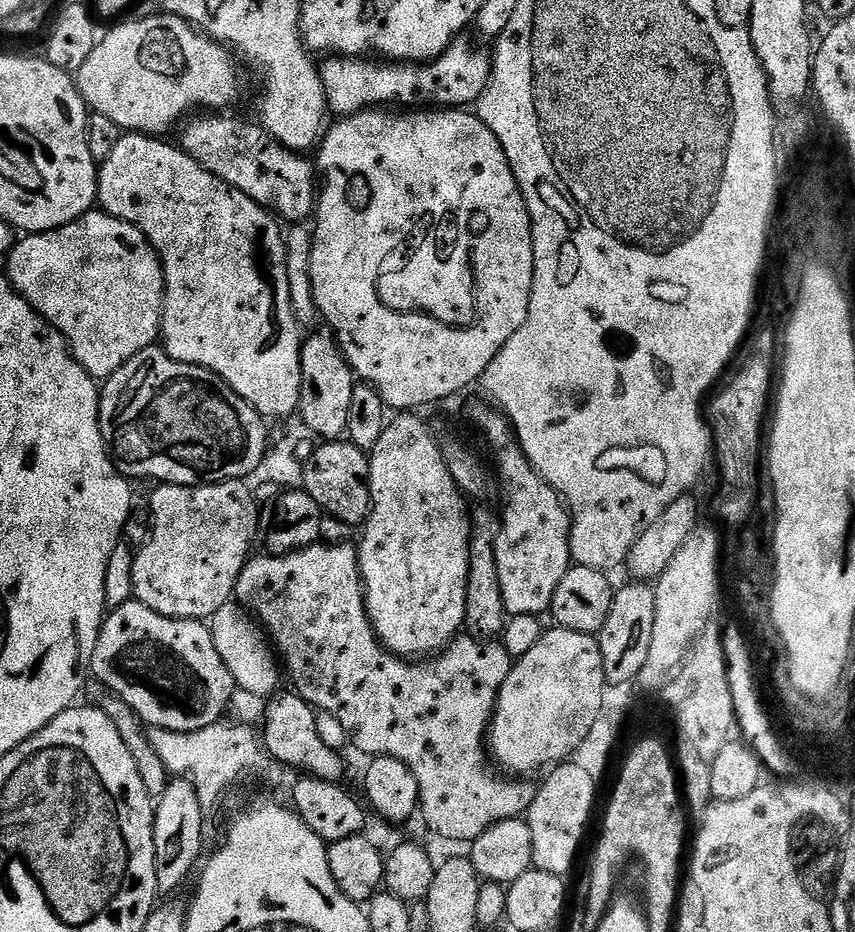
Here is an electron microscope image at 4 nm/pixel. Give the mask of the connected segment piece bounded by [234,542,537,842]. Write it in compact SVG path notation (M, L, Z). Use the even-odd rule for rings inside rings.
M321 542L285 556L253 555L245 564L242 574L238 578L234 593L235 599L266 629L283 667L285 669L288 667L288 676L292 679L291 687L294 691L305 702L311 704L313 708L333 715L342 724L352 748L354 746L358 751L365 752L365 757L368 758L389 756L390 758L398 758L398 762L410 766L414 778L418 778L418 790L420 791L419 811L422 816L424 812L424 820L428 823L430 831L437 832L444 840L471 842L486 830L490 830L490 826L494 826L498 822L523 817L527 813L528 807L534 802L537 785L535 783L531 784L531 779L528 778L509 778L507 775L501 774L494 767L493 761L490 759L489 749L486 747L486 737L492 723L492 715L496 709L496 699L506 682L506 678L512 673L513 657L508 655L503 643L496 640L476 640L467 634L457 636L435 658L424 658L419 662L409 662L405 657L396 656L393 652L388 651L377 640L376 632L372 629L372 623L364 605L364 581L360 578L360 558L357 549L353 545L351 548L350 545L351 543L348 542L343 544L325 544Z

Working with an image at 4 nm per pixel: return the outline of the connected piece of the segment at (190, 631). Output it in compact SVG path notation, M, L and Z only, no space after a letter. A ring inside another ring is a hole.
M135 598L105 615L100 637L94 646L90 672L105 684L102 685L109 693L120 697L127 706L132 707L137 719L148 728L175 732L202 730L219 721L232 700L232 692L237 691L236 680L215 649L211 630L205 621L175 620L150 610Z

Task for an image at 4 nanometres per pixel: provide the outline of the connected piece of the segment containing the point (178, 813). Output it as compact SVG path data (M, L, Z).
M179 778L169 779L165 792L155 801L154 850L156 851L157 893L172 898L176 891L197 871L204 852L204 817L206 811L199 804L196 788Z

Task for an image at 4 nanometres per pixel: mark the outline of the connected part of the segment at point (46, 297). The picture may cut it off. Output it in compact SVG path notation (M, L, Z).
M93 210L87 212L82 218L54 229L52 232L31 233L25 235L23 239L25 240L21 244L20 241L13 243L12 250L6 257L6 263L8 263L7 278L19 296L26 298L26 302L30 302L32 309L47 324L52 325L53 328L63 334L72 350L72 357L92 375L93 380L97 382L107 380L119 368L126 366L126 362L130 362L130 358L134 358L142 350L153 347L161 339L162 317L164 315L164 268L160 264L160 255L152 248L152 243L144 237L142 230L138 230L130 222L110 215L109 212Z

